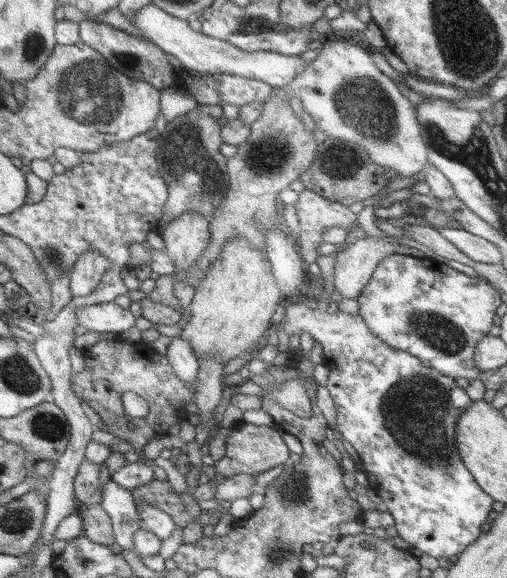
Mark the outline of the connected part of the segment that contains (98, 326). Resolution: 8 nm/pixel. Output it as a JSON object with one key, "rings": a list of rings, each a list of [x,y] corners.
{"rings":[[[115,301],[86,305],[75,311],[76,322],[88,331],[117,333],[135,327],[135,317],[129,309],[120,307]]]}

